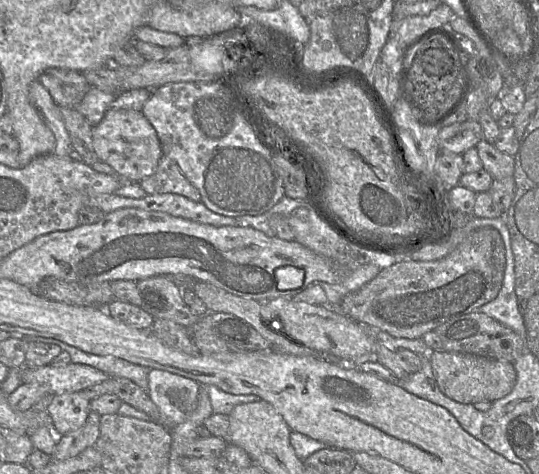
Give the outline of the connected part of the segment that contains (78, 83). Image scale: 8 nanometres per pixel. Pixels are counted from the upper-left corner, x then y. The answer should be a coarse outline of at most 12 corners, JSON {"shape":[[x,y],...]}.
{"shape":[[49,68],[39,80],[54,102],[75,109],[92,88],[83,73]]}

